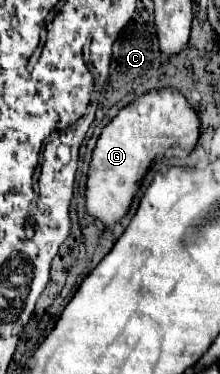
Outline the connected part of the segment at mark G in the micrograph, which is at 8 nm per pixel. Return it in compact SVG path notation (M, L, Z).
M153 90L119 110L119 114L103 128L93 158L87 172L87 190L85 190L85 208L87 214L95 220L101 220L105 226L119 222L139 190L139 184L153 164L155 158L171 156L181 158L191 154L199 138L199 118L195 110L189 108L185 96L177 90Z

